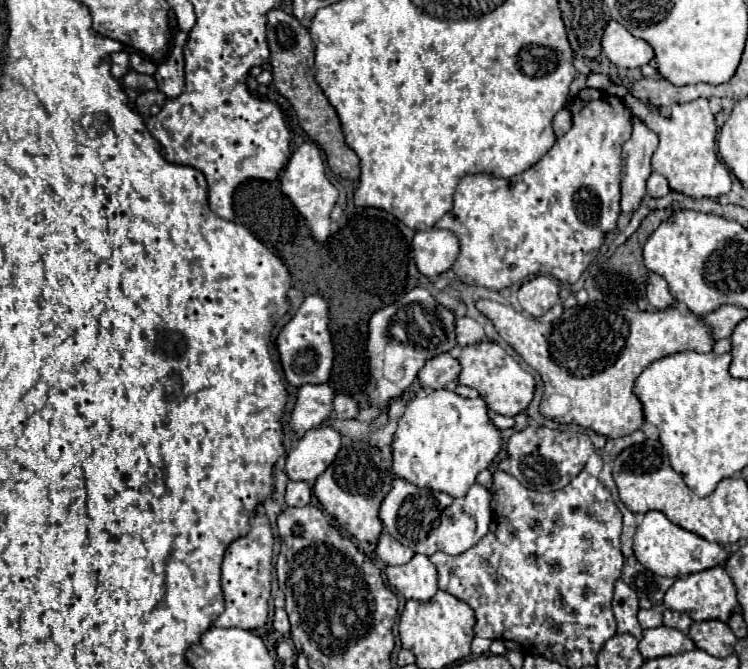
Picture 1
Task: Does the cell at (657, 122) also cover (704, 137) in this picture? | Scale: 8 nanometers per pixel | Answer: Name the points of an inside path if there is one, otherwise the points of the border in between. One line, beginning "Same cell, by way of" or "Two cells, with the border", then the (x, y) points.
Same cell, by way of (706, 141)

